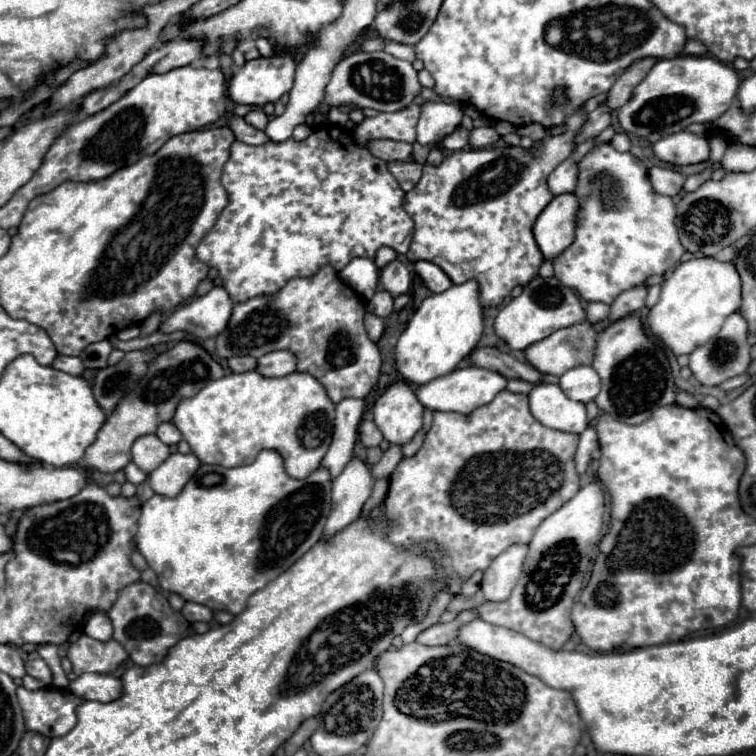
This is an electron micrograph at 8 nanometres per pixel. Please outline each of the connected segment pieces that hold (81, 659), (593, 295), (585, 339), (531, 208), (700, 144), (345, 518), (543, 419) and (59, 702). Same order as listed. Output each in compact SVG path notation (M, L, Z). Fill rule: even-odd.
M80 635L78 641L74 641L70 645L68 659L74 665L76 675L82 675L86 671L112 673L128 659L128 653L114 639L102 643L102 641L88 637L88 635Z
M598 143L578 161L578 171L578 185L574 189L574 195L580 201L576 237L574 243L552 261L554 275L562 285L576 289L584 301L612 303L622 291L642 285L650 275L664 275L680 263L684 247L678 239L674 201L652 189L648 169L638 157L620 153L610 143Z
M590 321L558 329L552 337L526 349L526 359L542 373L562 375L572 367L590 365L596 345L596 329Z
M580 105L570 117L564 119L564 131L560 135L546 135L542 141L534 141L530 149L524 149L532 159L514 159L514 147L496 147L496 149L462 149L450 153L440 165L424 163L424 173L418 185L404 195L404 209L414 221L412 243L406 253L408 261L424 259L436 263L452 279L452 283L466 283L476 279L480 283L480 299L484 307L500 305L516 285L526 285L538 273L544 257L534 241L532 225L542 209L552 201L552 193L546 185L550 171L568 159L576 145L574 137L580 133L586 123L588 113ZM490 173L500 175L500 179L490 179Z
M674 133L668 135L660 141L656 141L652 145L654 155L670 165L692 165L692 163L702 163L708 159L710 155L710 147L708 147L708 139L702 135L694 135L694 133Z
M352 457L344 471L332 481L332 511L326 521L324 539L342 531L362 513L362 505L372 495L374 477L368 465Z
M536 385L530 393L530 411L546 427L580 435L588 427L586 407L580 401L572 401L558 385Z
M18 687L18 701L24 711L26 729L46 737L62 737L76 725L76 707L80 697L66 689L28 691Z

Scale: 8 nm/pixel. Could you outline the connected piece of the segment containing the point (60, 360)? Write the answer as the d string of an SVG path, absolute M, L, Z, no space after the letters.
M58 355L54 359L52 367L58 371L64 371L64 373L70 373L70 375L82 375L82 371L84 371L80 357L66 357L66 355Z

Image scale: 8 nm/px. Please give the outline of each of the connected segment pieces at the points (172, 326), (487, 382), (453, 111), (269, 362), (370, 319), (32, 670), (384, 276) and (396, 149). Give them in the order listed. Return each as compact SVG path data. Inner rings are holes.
M214 287L202 297L178 307L166 321L160 323L158 331L172 333L178 329L186 329L194 333L198 339L216 337L224 331L230 315L232 315L232 299L224 287Z
M464 367L464 369L456 369L444 377L432 379L426 385L420 385L416 389L416 395L420 399L420 403L426 409L432 411L458 411L458 413L470 413L476 407L482 407L486 403L490 403L502 389L506 389L508 379L496 371L490 369L480 369L480 367Z
M426 101L420 105L420 119L416 125L416 135L420 145L438 145L462 121L462 111L454 103Z
M272 351L258 359L258 371L264 377L284 377L288 373L294 373L298 365L298 359L292 351Z
M366 309L366 315L364 315L364 327L370 335L372 341L378 341L382 331L384 331L384 319L382 317L376 317L370 309Z
M38 657L38 659L32 659L32 661L26 661L26 673L32 675L34 679L42 681L44 685L50 685L52 683L52 673L48 669L48 665Z
M394 259L380 269L380 283L388 293L398 297L410 289L410 271L400 259Z
M390 139L368 141L368 149L374 157L384 161L412 161L412 145Z

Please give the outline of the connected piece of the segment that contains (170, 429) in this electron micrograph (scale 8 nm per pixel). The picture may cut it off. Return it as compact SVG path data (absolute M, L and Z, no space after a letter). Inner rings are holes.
M160 423L160 425L158 425L156 435L158 435L158 437L160 437L160 441L162 441L162 443L166 443L166 445L176 445L176 443L182 439L180 431L178 431L172 423Z

